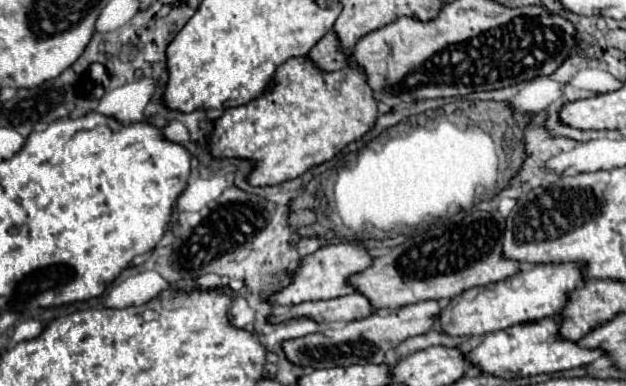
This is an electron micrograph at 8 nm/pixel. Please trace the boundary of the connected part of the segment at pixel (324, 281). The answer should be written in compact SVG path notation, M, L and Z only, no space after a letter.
M337 243L337 245L321 247L319 251L301 257L295 271L291 271L291 283L283 289L273 291L269 301L273 305L287 307L287 305L297 305L303 301L319 301L319 299L333 299L333 297L349 295L353 293L353 287L349 287L345 279L353 275L353 271L361 271L361 267L369 267L369 259L371 257L367 249L357 243Z

